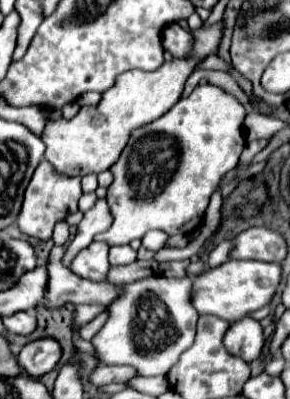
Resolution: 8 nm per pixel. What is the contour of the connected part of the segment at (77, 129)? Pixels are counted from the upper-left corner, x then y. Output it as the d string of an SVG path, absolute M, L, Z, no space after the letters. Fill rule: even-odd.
M214 24L210 28L198 28L192 32L196 38L192 56L186 60L172 60L160 66L156 72L140 72L130 70L118 76L116 84L102 94L102 100L96 106L84 106L72 120L60 118L56 122L48 122L42 132L42 140L46 144L48 162L62 174L68 176L86 176L108 170L124 146L128 144L128 136L134 128L140 128L164 112L168 112L184 90L184 82L194 70L194 66L210 52L216 52L216 44L222 38L222 26Z

